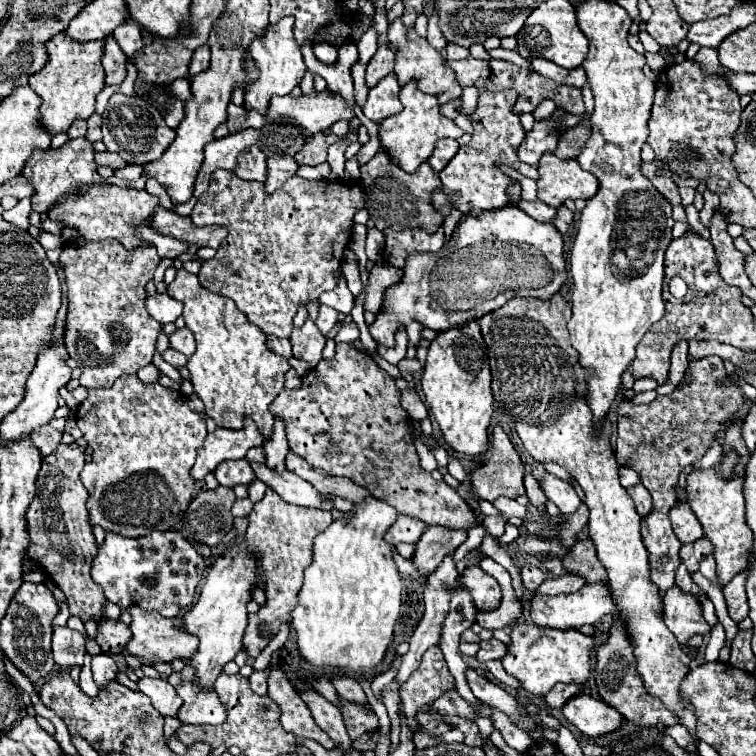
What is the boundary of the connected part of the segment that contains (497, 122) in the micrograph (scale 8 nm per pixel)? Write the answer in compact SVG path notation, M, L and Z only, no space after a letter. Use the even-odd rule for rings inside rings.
M501 90L501 92L483 92L483 96L479 96L479 104L475 108L475 112L471 114L473 118L473 140L465 146L459 148L459 152L455 154L455 158L441 170L439 178L443 182L443 186L439 190L435 190L431 194L431 204L433 208L443 214L449 216L451 210L461 210L463 214L473 214L479 210L489 210L489 208L503 208L507 204L511 204L511 196L507 194L507 188L511 184L515 184L517 180L509 178L499 164L507 164L513 170L519 170L519 174L537 180L539 172L535 166L527 166L525 162L519 160L517 150L519 144L525 138L525 130L519 122L519 116L513 112L513 106L517 102L517 92L515 90ZM459 192L459 200L451 202L449 196Z

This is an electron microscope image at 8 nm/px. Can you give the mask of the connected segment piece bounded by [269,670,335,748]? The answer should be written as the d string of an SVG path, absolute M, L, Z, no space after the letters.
M271 670L269 676L269 698L281 708L281 726L299 738L313 738L325 748L335 748L327 734L315 724L307 704L283 674L283 670Z

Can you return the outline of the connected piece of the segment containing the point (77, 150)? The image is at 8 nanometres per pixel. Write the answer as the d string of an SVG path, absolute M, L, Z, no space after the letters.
M75 138L75 140L69 140L65 146L53 150L35 150L23 172L21 172L27 182L33 186L33 196L31 196L31 208L35 212L47 212L63 194L67 194L71 188L79 188L79 186L91 186L91 184L116 184L124 188L135 188L136 190L142 190L145 188L145 178L127 182L112 176L110 180L104 180L97 174L97 166L93 162L93 146L91 142L87 142L85 138Z

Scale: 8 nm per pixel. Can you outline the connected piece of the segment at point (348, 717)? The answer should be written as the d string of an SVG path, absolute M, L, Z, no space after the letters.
M341 700L341 702L343 702L345 726L347 726L347 732L351 734L351 740L357 740L361 734L373 732L379 728L379 720L373 712L365 712L361 706L345 702L345 700Z

